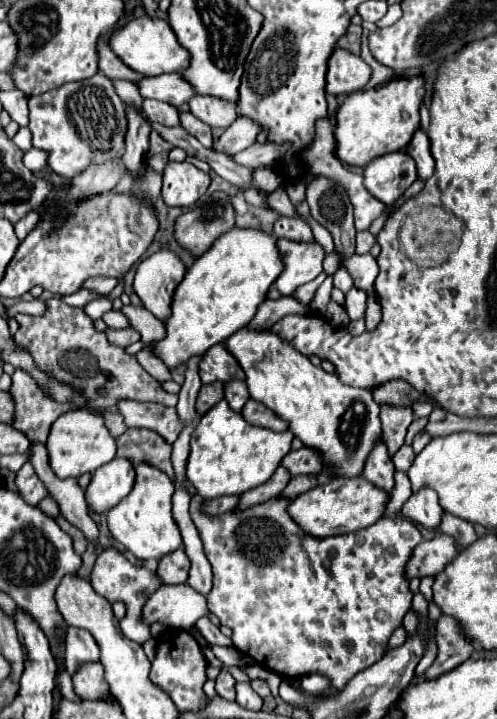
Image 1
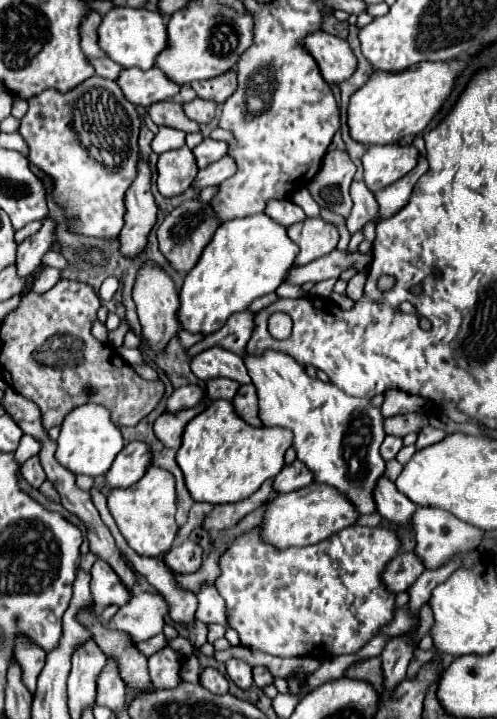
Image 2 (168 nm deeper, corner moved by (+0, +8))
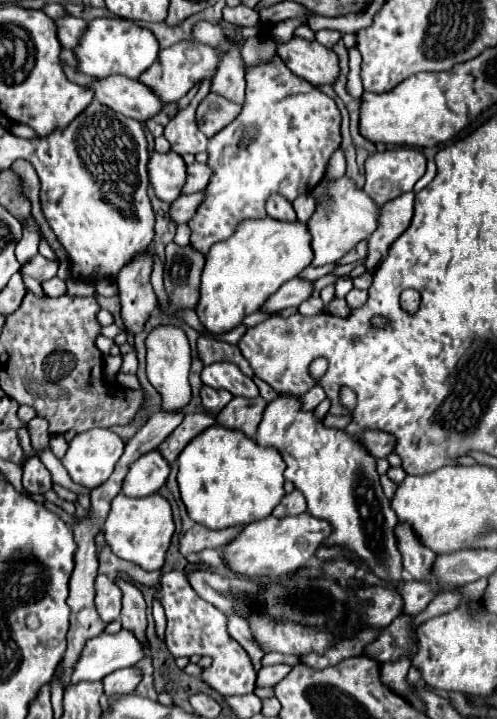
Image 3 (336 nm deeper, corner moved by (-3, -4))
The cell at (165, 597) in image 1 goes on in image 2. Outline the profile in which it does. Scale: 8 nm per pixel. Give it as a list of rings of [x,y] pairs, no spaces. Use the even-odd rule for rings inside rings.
[[[140,592],[132,596],[108,622],[110,630],[126,634],[134,644],[162,632],[168,604],[160,594]]]

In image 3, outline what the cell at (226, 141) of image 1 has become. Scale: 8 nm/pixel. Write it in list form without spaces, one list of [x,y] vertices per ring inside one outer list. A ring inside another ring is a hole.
[[[193,162],[187,166],[187,184],[183,188],[183,194],[187,192],[199,192],[207,188],[207,180],[211,180],[211,168],[209,164]]]

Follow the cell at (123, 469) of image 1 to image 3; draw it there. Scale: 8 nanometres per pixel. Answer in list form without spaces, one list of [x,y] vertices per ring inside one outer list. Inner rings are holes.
[[[151,450],[139,456],[131,466],[123,482],[123,494],[131,498],[143,498],[155,494],[161,486],[165,486],[169,476],[169,462],[159,454],[159,450]]]

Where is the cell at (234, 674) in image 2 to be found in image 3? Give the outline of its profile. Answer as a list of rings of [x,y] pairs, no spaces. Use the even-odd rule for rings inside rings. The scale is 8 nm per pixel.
[[[171,570],[165,572],[161,578],[161,592],[157,594],[165,614],[167,614],[167,632],[165,642],[169,646],[169,652],[173,656],[211,656],[213,664],[203,672],[203,680],[215,688],[223,696],[235,696],[235,694],[251,694],[255,690],[255,678],[257,672],[253,670],[251,658],[235,640],[227,634],[225,628],[225,616],[215,608],[213,604],[207,604],[203,598],[199,598],[183,572]]]

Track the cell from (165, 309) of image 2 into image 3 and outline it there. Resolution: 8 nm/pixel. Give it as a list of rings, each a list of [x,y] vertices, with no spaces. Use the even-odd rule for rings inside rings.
[[[173,324],[155,326],[149,332],[145,346],[147,346],[147,378],[163,396],[163,410],[167,412],[181,410],[191,398],[191,388],[187,380],[191,366],[191,350],[185,332]]]

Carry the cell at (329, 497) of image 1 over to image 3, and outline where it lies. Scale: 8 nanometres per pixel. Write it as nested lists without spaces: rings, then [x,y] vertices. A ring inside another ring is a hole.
[[[303,512],[303,516],[285,518],[267,516],[267,520],[247,524],[241,534],[229,546],[225,546],[223,558],[231,570],[247,574],[251,578],[277,578],[295,572],[295,568],[301,568],[309,560],[313,560],[329,534],[331,526],[327,524],[327,520],[315,520],[315,516],[311,516],[309,512]]]

